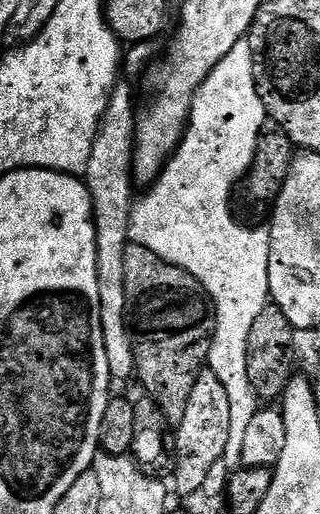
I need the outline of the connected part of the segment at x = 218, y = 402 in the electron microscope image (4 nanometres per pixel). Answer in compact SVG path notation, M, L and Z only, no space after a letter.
M203 370L196 378L196 386L192 386L192 398L188 398L184 418L176 426L172 440L172 477L180 495L197 497L201 493L212 466L226 455L228 426L232 426L232 410L228 406L224 382L220 382L214 372Z

